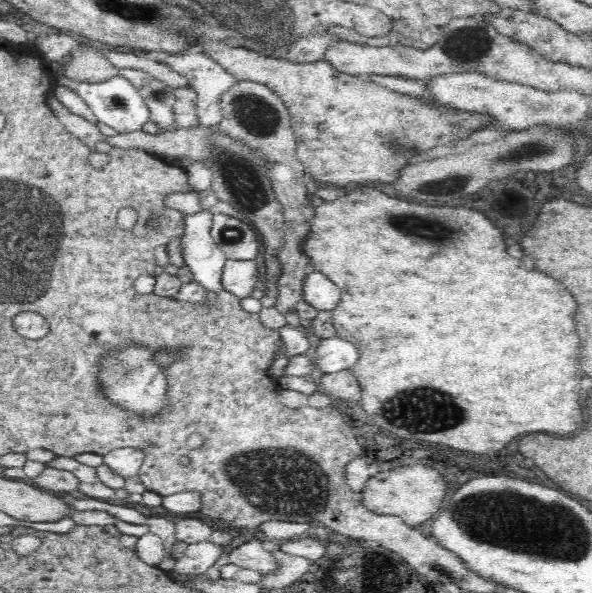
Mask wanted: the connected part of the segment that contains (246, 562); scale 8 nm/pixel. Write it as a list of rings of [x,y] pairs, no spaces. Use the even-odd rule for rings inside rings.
[[[248,541],[235,547],[229,555],[229,561],[236,566],[252,569],[262,576],[268,576],[279,569],[279,563],[262,547],[260,541]]]

